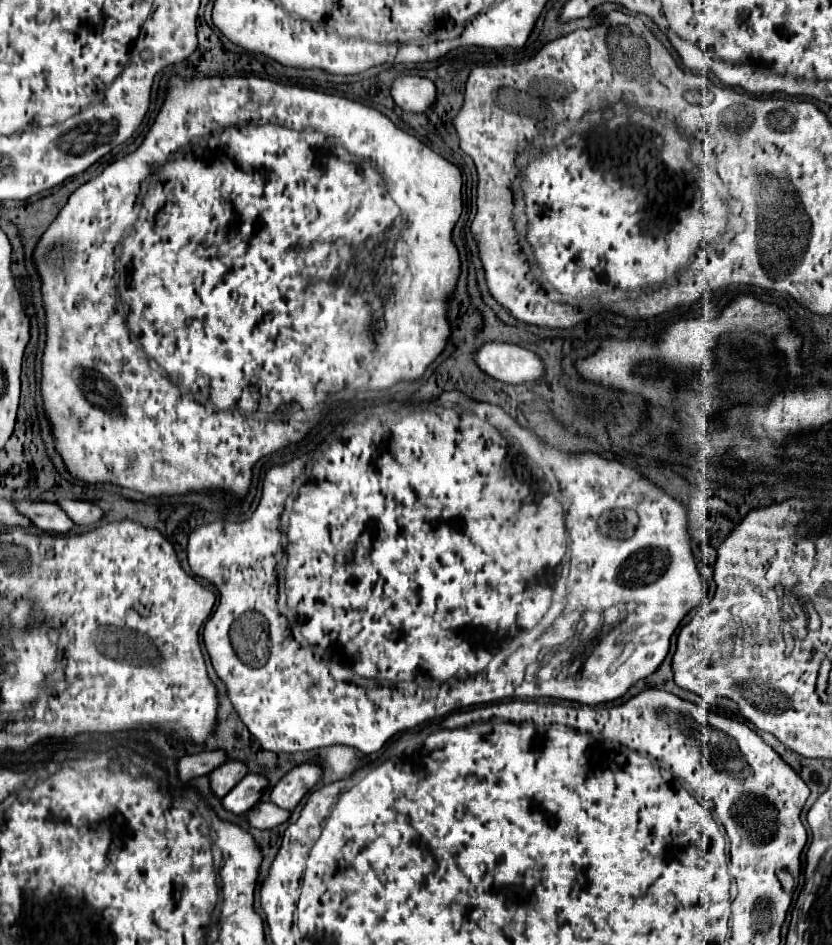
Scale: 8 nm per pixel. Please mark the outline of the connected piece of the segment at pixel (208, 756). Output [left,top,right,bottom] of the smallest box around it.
[177,751,225,783]

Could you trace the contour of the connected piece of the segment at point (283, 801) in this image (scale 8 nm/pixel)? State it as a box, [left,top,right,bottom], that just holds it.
[269,765,321,811]

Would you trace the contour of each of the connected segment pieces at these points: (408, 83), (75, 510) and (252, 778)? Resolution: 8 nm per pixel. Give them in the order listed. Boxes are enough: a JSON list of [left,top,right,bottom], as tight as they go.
[[391,75,435,111],[55,499,103,525],[223,775,267,815]]

